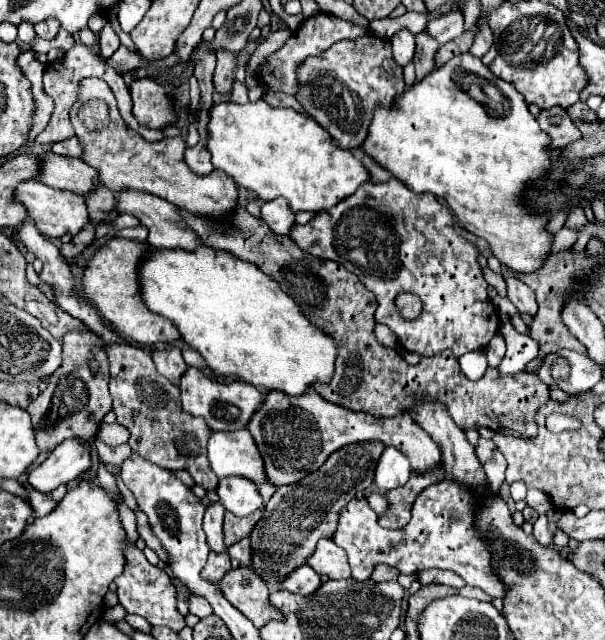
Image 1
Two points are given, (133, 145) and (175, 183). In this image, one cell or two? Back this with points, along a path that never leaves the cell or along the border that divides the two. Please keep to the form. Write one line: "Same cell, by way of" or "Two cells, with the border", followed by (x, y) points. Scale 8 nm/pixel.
Same cell, by way of (154, 158)

